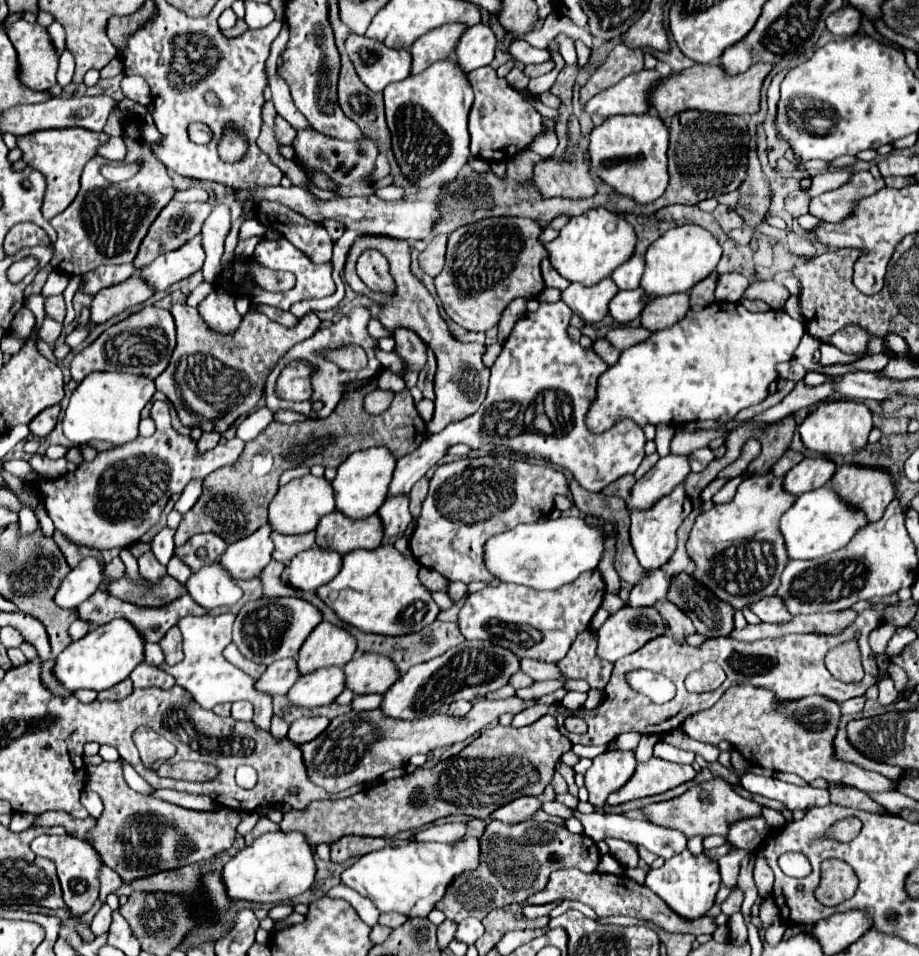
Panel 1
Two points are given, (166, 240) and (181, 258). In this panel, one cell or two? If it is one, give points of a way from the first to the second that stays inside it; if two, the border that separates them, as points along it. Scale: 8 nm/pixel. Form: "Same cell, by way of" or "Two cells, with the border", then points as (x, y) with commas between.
Two cells, with the border (137, 270), (147, 267), (156, 257), (183, 247), (196, 235), (201, 235)

